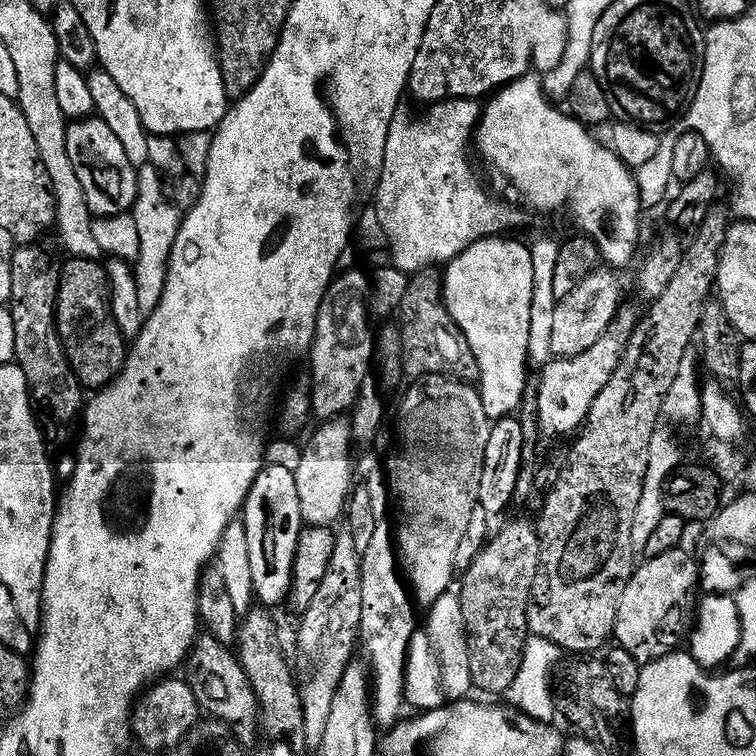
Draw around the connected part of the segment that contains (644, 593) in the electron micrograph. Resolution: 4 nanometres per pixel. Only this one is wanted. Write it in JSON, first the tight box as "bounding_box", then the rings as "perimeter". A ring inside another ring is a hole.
{"bounding_box":[615,547,701,666],"perimeter":[[[683,547],[670,550],[653,560],[645,559],[644,565],[637,567],[632,573],[630,582],[626,586],[626,594],[622,594],[622,602],[618,606],[616,619],[615,643],[622,650],[626,650],[641,666],[653,664],[663,656],[673,655],[680,644],[680,635],[684,632],[684,603],[695,593],[698,588],[701,569],[698,560],[690,553],[684,552]]]}

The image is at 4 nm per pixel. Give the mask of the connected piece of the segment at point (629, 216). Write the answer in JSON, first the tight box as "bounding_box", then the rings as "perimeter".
{"bounding_box":[474,74,642,270],"perimeter":[[[529,74],[521,80],[515,80],[499,89],[488,102],[476,126],[474,148],[478,156],[480,151],[481,158],[490,167],[497,168],[516,187],[517,194],[540,212],[556,212],[569,200],[572,212],[576,215],[576,224],[580,227],[577,229],[595,242],[605,265],[621,270],[632,259],[635,261],[636,247],[640,244],[642,205],[633,169],[627,168],[611,147],[604,145],[603,148],[580,121],[573,120],[567,111],[559,112],[556,109],[559,107],[545,96],[539,75]]]}

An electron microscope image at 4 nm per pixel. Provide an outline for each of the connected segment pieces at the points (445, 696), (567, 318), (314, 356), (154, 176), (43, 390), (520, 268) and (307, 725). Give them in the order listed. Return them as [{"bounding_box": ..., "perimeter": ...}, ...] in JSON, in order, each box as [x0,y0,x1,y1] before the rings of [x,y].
[{"bounding_box":[404,590,473,710],"perimeter":[[[449,590],[439,596],[427,609],[422,623],[416,629],[414,638],[408,647],[408,664],[404,668],[404,698],[409,705],[420,708],[416,710],[431,710],[443,708],[463,700],[473,691],[472,675],[470,674],[470,654],[468,653],[468,631],[462,618],[460,597],[455,591]]]},{"bounding_box":[553,270,622,358],"perimeter":[[[612,270],[592,272],[590,278],[586,278],[586,282],[578,286],[578,290],[572,291],[569,296],[556,302],[553,357],[567,358],[582,354],[590,350],[590,346],[594,346],[594,342],[598,342],[602,334],[606,334],[606,330],[612,325],[613,318],[622,307],[620,280],[615,275],[619,276]]]},{"bounding_box":[310,266,409,422],"perimeter":[[[395,266],[387,267],[377,272],[341,271],[324,295],[310,353],[312,411],[317,421],[327,422],[351,413],[369,379],[368,371],[373,371],[378,329],[391,312],[393,315],[399,309],[409,282],[409,277]]]},{"bounding_box":[131,166,181,314],"perimeter":[[[151,166],[139,169],[138,194],[136,205],[132,208],[131,216],[138,222],[138,258],[134,261],[134,271],[138,282],[138,299],[145,314],[150,314],[158,306],[164,293],[168,277],[170,254],[174,250],[174,242],[178,238],[181,212],[168,200],[165,181],[159,172]]]},{"bounding_box":[10,246,86,449],"perimeter":[[[20,246],[10,256],[12,299],[10,311],[14,322],[15,363],[26,374],[32,411],[40,421],[44,439],[53,449],[68,448],[78,436],[78,421],[86,408],[86,392],[74,374],[72,363],[64,353],[56,329],[56,303],[60,289],[61,265],[40,246]]]},{"bounding_box":[442,238,534,421],"perimeter":[[[493,238],[490,240],[480,240],[477,244],[471,244],[461,256],[456,256],[449,260],[442,272],[444,281],[444,304],[448,308],[449,314],[454,318],[454,322],[460,328],[460,333],[470,342],[470,350],[478,362],[478,387],[482,406],[486,406],[486,414],[491,420],[498,421],[516,414],[520,408],[520,403],[524,400],[524,391],[528,388],[528,372],[530,373],[530,361],[528,351],[530,350],[530,306],[534,302],[534,258],[532,257],[531,247],[526,243],[519,244],[516,238]]]},{"bounding_box":[299,530,362,749],"perimeter":[[[348,530],[341,531],[336,537],[334,558],[330,558],[330,566],[326,569],[326,578],[322,578],[322,586],[318,586],[318,594],[314,602],[310,602],[310,610],[299,617],[300,620],[300,652],[308,663],[308,681],[303,681],[300,689],[302,706],[304,707],[304,742],[309,749],[319,749],[322,738],[326,734],[326,724],[330,719],[330,708],[334,706],[334,696],[342,682],[348,665],[353,663],[352,656],[358,652],[360,640],[360,623],[362,622],[362,574],[360,565],[362,556],[354,548],[354,538]]]}]

